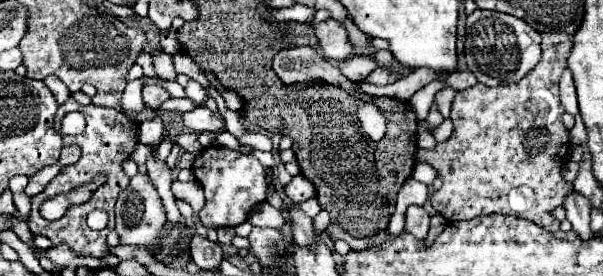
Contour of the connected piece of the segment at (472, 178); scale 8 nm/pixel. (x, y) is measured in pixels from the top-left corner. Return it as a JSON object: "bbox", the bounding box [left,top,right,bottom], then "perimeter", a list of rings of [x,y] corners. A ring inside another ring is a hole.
{"bbox":[417,32,573,232],"perimeter":[[[561,32],[543,34],[543,56],[539,64],[517,84],[489,88],[475,84],[469,90],[457,92],[451,108],[455,130],[447,142],[437,144],[433,150],[417,150],[417,160],[431,164],[443,178],[443,186],[429,196],[433,208],[447,220],[471,220],[487,214],[509,214],[525,218],[543,226],[549,232],[559,230],[559,220],[551,216],[553,208],[561,206],[573,184],[563,180],[561,166],[569,156],[569,130],[563,126],[563,106],[559,102],[559,78],[567,68],[567,54],[571,54],[573,38]]]}

